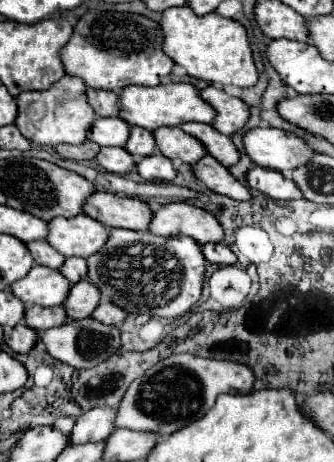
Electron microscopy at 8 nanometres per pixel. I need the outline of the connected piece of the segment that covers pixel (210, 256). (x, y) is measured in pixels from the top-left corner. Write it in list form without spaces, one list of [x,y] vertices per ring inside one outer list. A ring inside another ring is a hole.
[[[219,242],[219,244],[205,244],[203,246],[203,254],[207,258],[209,264],[217,264],[217,266],[227,266],[227,264],[237,264],[237,256],[233,254],[233,250]]]

